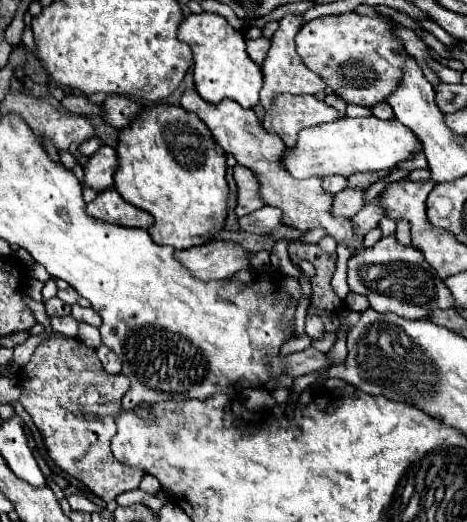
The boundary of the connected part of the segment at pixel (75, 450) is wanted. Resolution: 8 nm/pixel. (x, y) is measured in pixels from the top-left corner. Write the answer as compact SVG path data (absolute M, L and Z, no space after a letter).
M52 336L48 340L40 342L32 360L22 370L20 402L22 402L24 410L32 416L34 426L40 430L46 452L50 454L50 458L54 460L54 464L60 470L64 470L66 474L80 480L84 486L88 486L104 502L114 500L122 492L138 488L138 484L144 476L142 470L128 468L128 466L120 464L112 456L112 450L110 450L110 438L116 434L114 416L118 412L122 412L120 400L128 390L130 390L130 380L126 380L124 374L116 374L116 376L108 374L102 368L100 360L96 356L96 350L88 348L84 342L74 340L74 338Z

